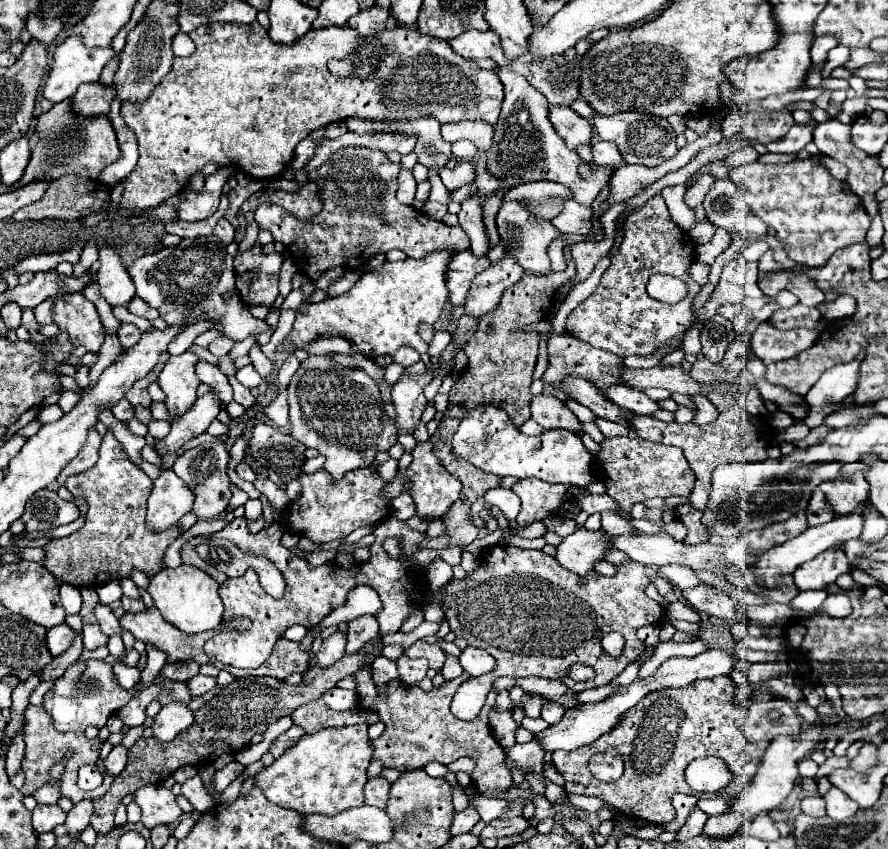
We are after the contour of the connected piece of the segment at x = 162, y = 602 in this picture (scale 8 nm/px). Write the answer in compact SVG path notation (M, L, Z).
M181 564L175 570L163 568L149 580L147 592L151 594L155 606L165 616L165 620L169 620L173 626L181 628L187 634L215 630L223 620L225 608L219 598L219 584L209 574L205 574L203 570L199 570L195 566Z

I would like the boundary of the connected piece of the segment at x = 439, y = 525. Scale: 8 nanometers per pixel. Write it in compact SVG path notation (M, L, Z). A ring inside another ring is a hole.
M425 516L425 520L427 520L427 524L429 524L429 530L427 530L427 536L429 536L429 538L435 538L435 536L441 536L441 534L443 534L445 524L441 522L441 518Z

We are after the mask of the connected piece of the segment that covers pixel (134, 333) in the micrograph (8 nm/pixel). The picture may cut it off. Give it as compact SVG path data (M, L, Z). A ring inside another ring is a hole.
M121 324L117 338L119 338L119 342L121 342L123 348L131 348L131 346L135 346L135 344L139 342L141 332L139 332L139 328L133 326L133 324Z

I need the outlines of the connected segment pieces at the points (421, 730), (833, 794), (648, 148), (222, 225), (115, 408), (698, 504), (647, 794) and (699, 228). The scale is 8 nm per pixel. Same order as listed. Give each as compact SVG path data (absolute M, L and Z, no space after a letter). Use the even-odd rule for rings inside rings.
M367 666L361 672L357 672L355 692L359 696L359 706L363 710L371 710L379 714L381 722L385 724L385 732L377 740L373 740L373 748L375 748L373 758L381 760L383 766L393 766L393 768L399 768L401 772L407 772L407 770L423 768L429 762L451 764L461 756L469 756L471 760L475 760L471 780L473 780L473 786L477 786L481 794L483 792L505 792L507 788L511 788L511 770L505 766L503 748L499 746L493 732L489 730L489 720L487 720L487 714L491 706L495 704L497 690L493 688L489 690L487 702L481 708L479 718L471 722L455 718L449 710L455 690L467 678L469 674L463 672L459 678L449 680L431 692L425 692L419 686L405 686L401 680L391 680L385 684L385 690L387 690L385 696L379 696L379 688L373 682L371 668Z
M831 788L823 798L827 802L827 816L831 816L833 820L845 820L859 810L857 802L849 800L849 796L845 796L845 792L841 792L839 788Z
M575 100L573 110L579 112L579 116L583 116L583 118L593 118L599 138L615 142L627 164L657 166L663 160L669 160L677 154L675 130L667 122L667 118L657 118L657 116L649 118L649 114L645 114L645 112L619 112L613 116L601 116L601 114L593 114L593 110L589 110L589 106L583 100Z
M221 218L221 220L217 222L217 226L215 226L213 234L215 234L215 236L219 236L223 244L231 244L231 242L235 240L235 228L233 228L225 218Z
M121 398L121 402L115 402L111 406L111 412L117 416L117 418L133 418L133 408L129 404L127 398Z
M709 392L709 398L713 398L719 418L715 424L707 426L695 426L695 424L666 423L660 420L654 420L653 417L631 413L632 429L639 437L657 442L657 444L667 444L667 446L677 446L685 452L685 458L691 466L691 470L697 476L695 488L689 496L689 502L697 510L705 510L709 502L709 490L711 490L711 472L725 462L763 462L767 458L767 448L773 442L773 434L765 432L765 420L759 416L753 416L747 408L739 404L735 396L725 396L721 392Z
M717 676L711 680L697 680L689 688L667 688L665 692L653 692L645 696L641 704L625 712L617 726L597 738L593 744L581 746L573 752L553 752L553 764L565 778L565 790L585 796L597 796L605 804L619 810L623 816L635 816L653 824L667 824L675 820L675 808L671 804L673 794L695 794L697 798L715 798L717 794L729 794L731 800L749 786L757 772L761 752L775 736L775 726L767 716L753 718L751 710L737 706L735 682L731 676ZM617 748L625 760L625 772L617 782L601 782L593 778L587 762L593 754ZM717 756L725 760L733 780L721 792L695 792L685 782L685 768L695 758Z
M696 221L694 228L689 232L692 239L698 244L702 245L713 237L716 226L710 221Z

